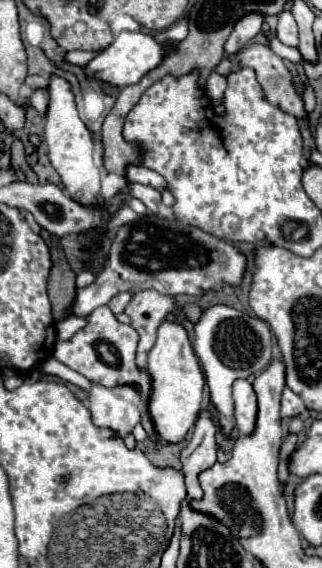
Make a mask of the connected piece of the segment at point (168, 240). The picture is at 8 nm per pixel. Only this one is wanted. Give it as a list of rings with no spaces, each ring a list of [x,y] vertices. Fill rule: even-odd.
[[[144,214],[138,220],[124,224],[116,232],[108,256],[108,266],[96,276],[94,284],[76,290],[76,300],[70,308],[70,314],[86,318],[98,306],[108,304],[114,294],[138,292],[146,288],[154,288],[166,296],[200,296],[218,284],[224,286],[224,282],[230,286],[240,284],[244,268],[246,258],[226,240],[206,234],[188,222]]]

